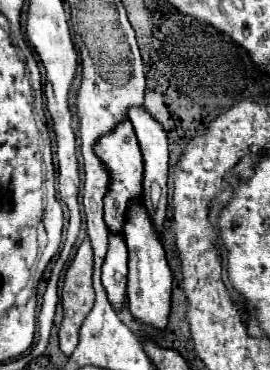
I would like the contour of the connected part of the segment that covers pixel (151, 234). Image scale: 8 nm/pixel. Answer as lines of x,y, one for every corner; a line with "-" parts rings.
136,201
128,207
128,219
124,225
124,239
130,253
128,261
128,307
136,321
152,325
158,331
168,327
170,317
170,289
172,289
172,271
168,269
162,241
156,237
152,221
146,209

